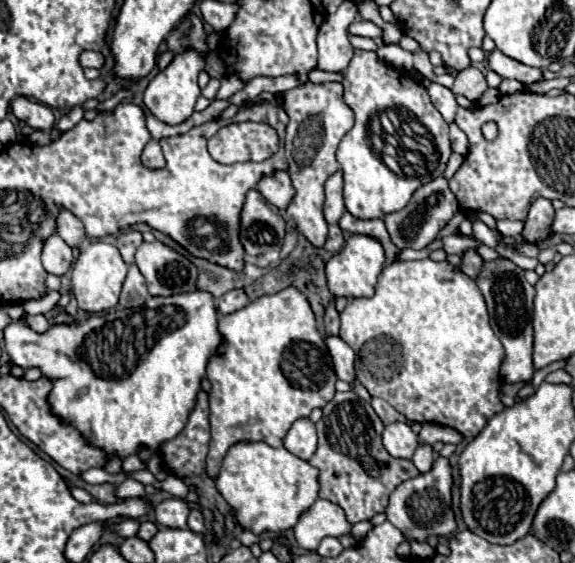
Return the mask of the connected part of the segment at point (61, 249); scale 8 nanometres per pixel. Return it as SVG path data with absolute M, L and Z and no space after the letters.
M51 235L45 241L45 247L43 247L43 267L45 267L45 271L61 277L69 271L71 263L73 263L71 247L59 235Z

